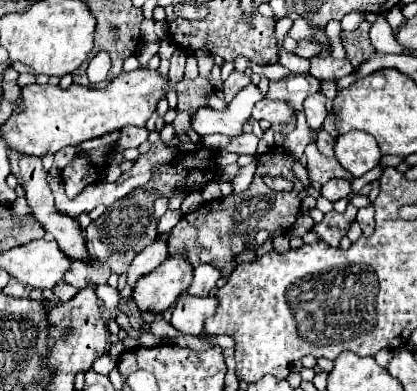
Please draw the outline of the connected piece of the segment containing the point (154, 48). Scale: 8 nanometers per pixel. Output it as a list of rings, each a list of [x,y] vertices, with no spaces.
[[[144,42],[140,45],[138,60],[141,68],[145,68],[148,66],[150,59],[158,53],[159,48],[160,42]]]

